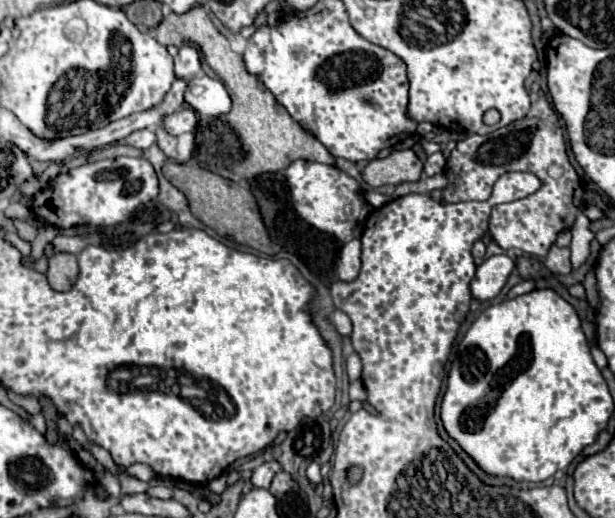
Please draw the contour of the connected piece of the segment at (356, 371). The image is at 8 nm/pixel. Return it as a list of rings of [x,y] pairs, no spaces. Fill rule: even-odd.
[[[352,352],[350,356],[348,356],[348,360],[346,360],[346,371],[347,375],[350,376],[350,380],[356,380],[356,378],[360,378],[360,357],[356,352]]]

